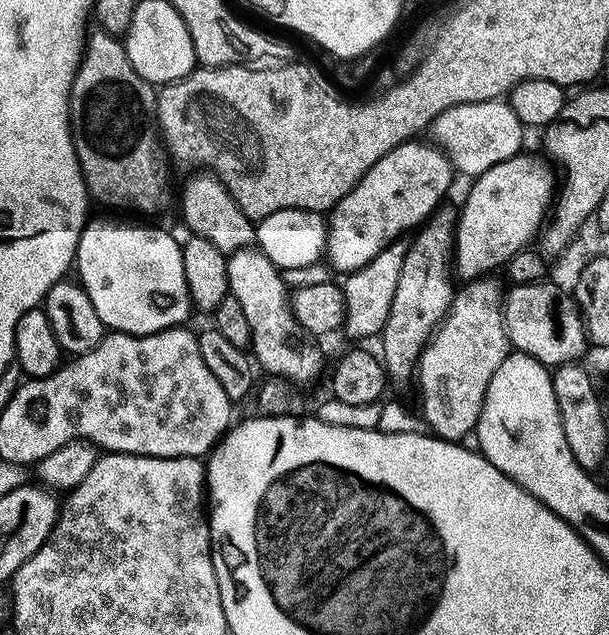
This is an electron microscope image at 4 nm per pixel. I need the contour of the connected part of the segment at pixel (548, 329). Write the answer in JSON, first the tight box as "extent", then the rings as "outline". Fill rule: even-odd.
{"extent":[502,279,589,367],"outline":[[[550,279],[528,285],[512,284],[506,290],[502,310],[510,348],[537,359],[542,365],[558,367],[578,362],[579,356],[589,349],[579,304],[572,294],[561,291]]]}

